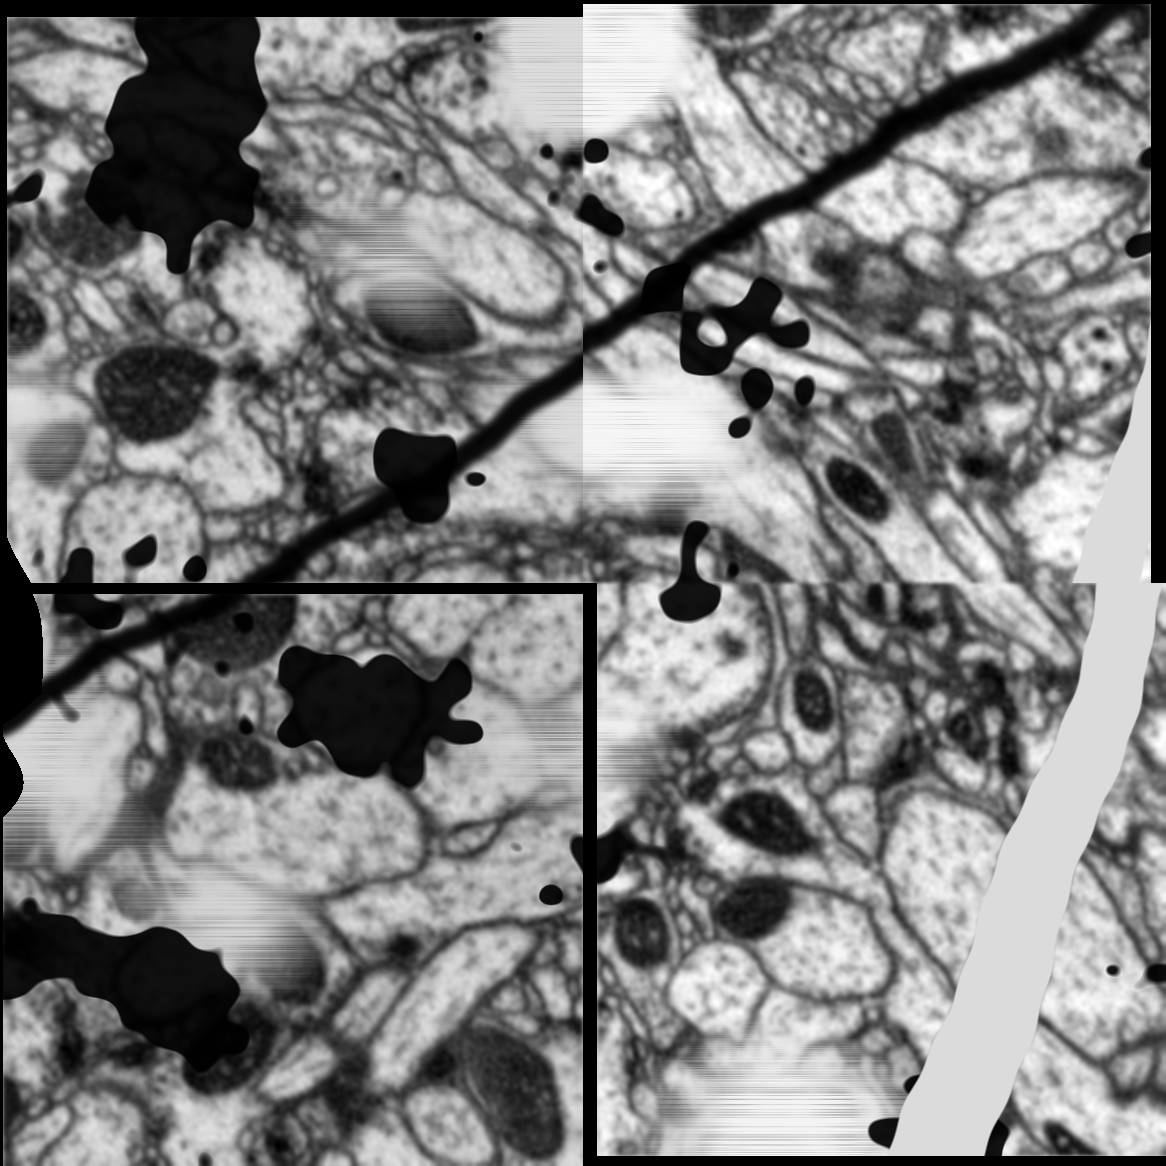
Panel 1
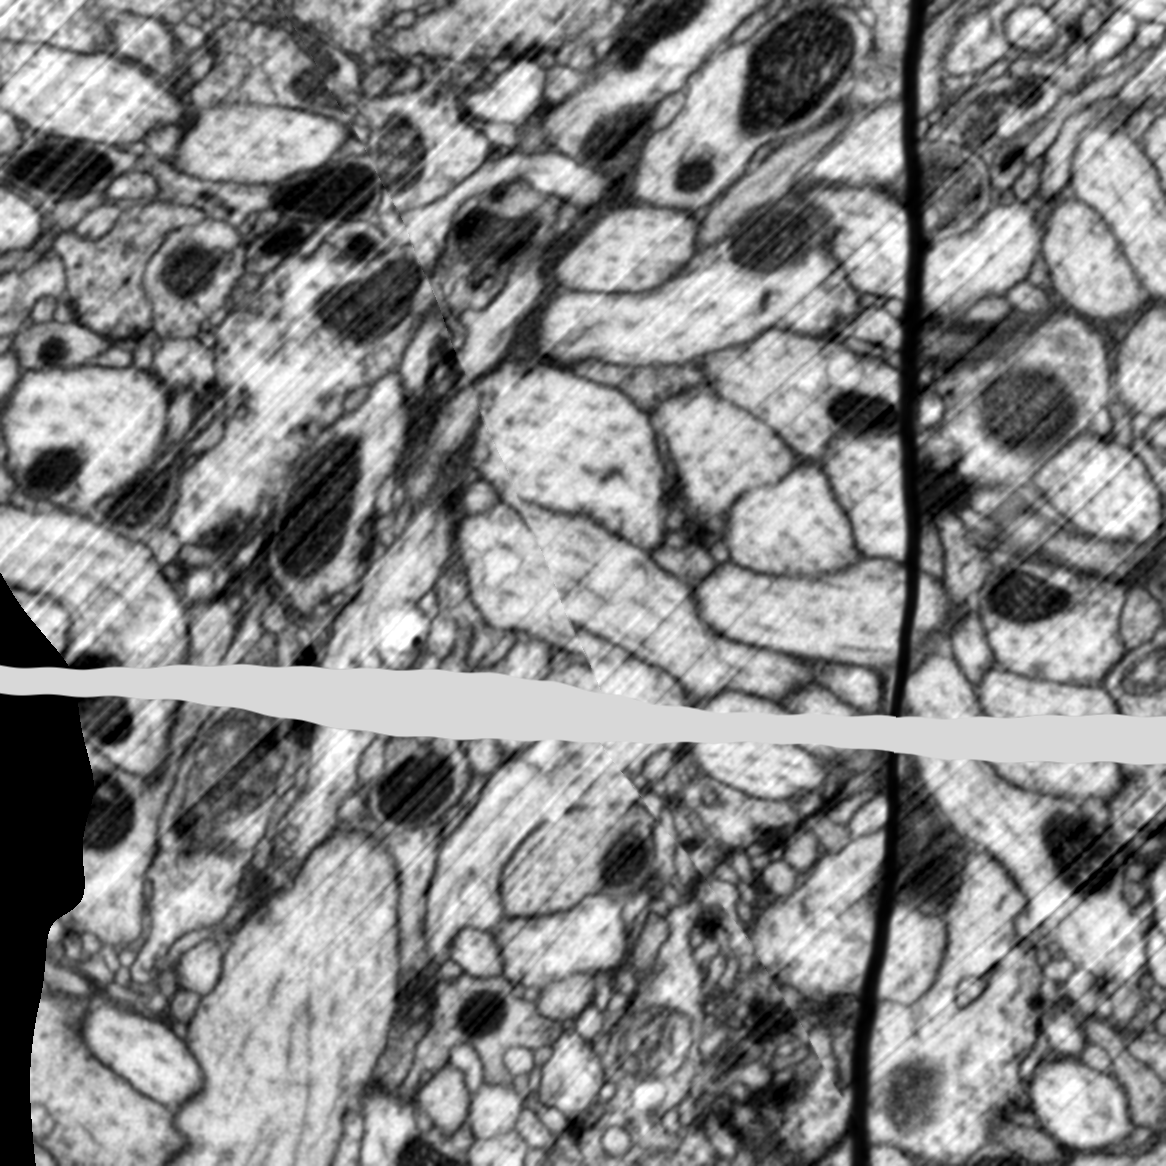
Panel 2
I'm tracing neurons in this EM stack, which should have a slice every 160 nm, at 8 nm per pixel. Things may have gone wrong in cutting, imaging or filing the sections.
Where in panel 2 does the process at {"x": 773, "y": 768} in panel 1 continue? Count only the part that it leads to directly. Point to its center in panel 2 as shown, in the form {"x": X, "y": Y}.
{"x": 524, "y": 665}

